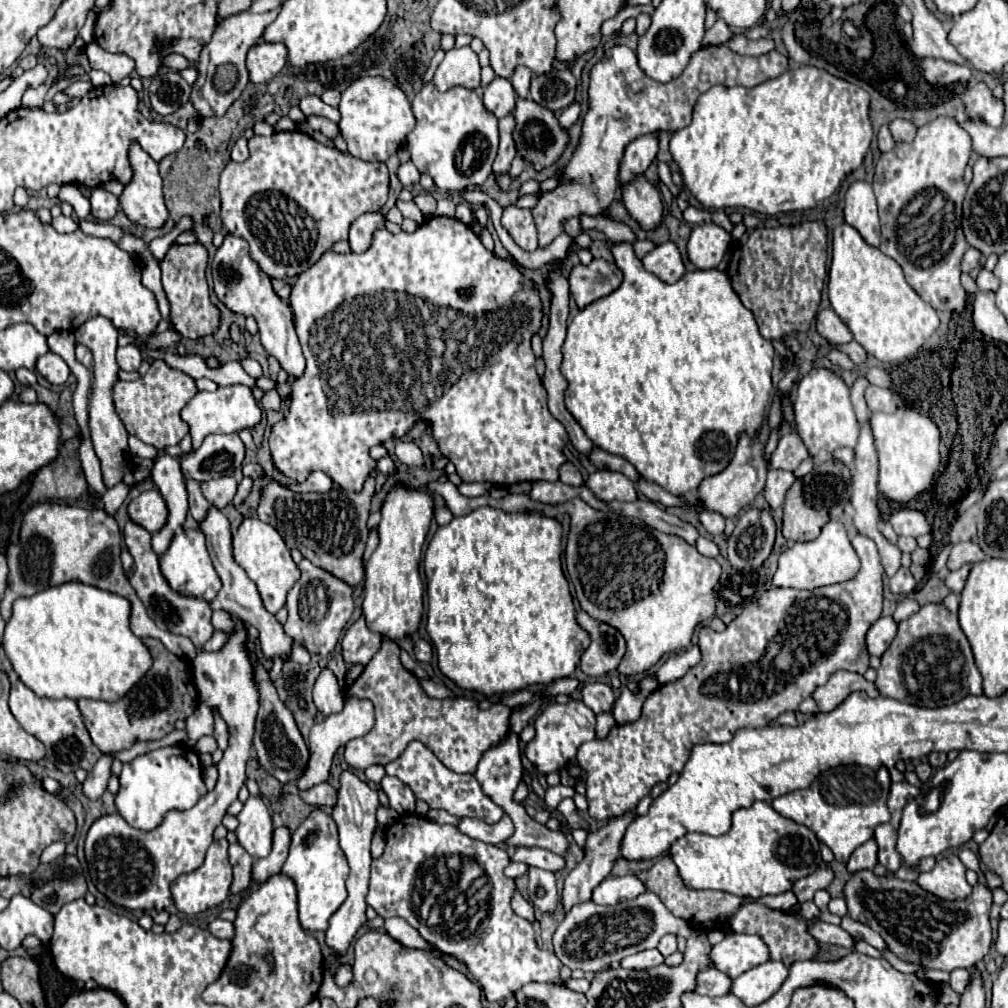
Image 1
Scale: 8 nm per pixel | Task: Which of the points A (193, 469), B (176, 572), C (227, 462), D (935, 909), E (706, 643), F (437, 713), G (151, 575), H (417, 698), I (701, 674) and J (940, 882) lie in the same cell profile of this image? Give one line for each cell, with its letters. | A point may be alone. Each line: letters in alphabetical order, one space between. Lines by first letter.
A C
B
D
E I
F H
G
J

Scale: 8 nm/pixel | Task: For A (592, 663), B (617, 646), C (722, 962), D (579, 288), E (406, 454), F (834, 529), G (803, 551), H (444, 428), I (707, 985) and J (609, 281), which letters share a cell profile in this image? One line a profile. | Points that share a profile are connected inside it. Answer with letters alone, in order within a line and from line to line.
A B
C
D J
E
F G
H
I

